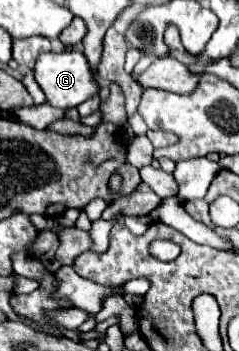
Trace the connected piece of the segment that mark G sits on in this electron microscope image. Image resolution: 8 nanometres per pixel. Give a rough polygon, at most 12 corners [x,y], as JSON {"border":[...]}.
{"border":[[84,52],[42,54],[34,78],[62,110],[100,96]]}

